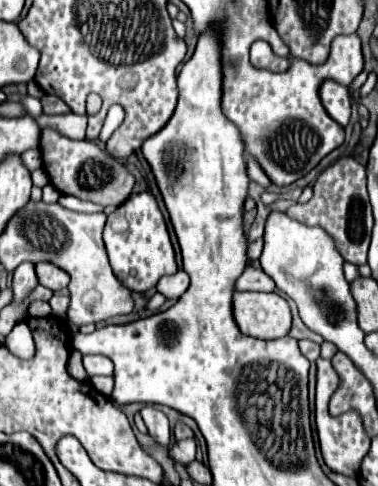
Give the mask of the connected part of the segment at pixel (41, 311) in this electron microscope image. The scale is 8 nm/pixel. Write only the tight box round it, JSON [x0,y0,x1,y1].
[28,301,51,317]

